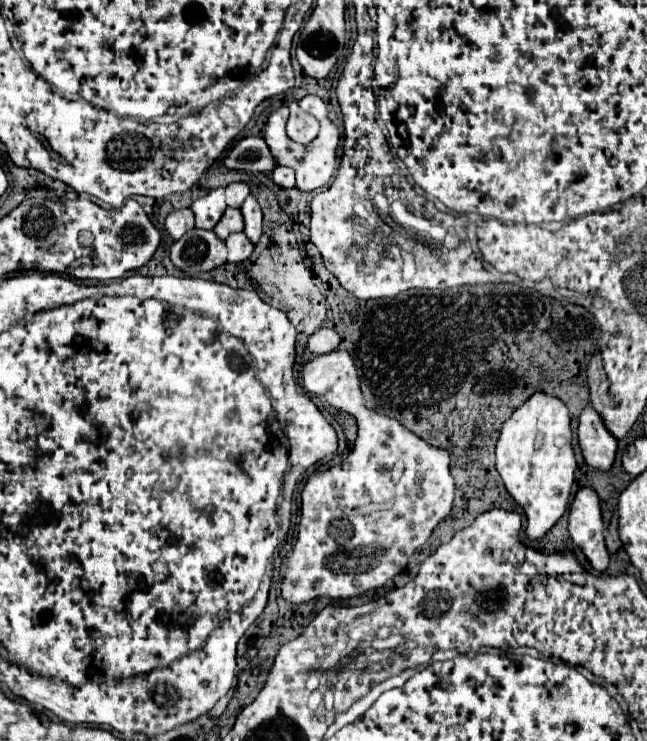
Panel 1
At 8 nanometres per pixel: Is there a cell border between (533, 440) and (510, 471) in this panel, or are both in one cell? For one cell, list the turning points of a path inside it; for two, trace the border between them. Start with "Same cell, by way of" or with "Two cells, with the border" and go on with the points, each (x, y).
Same cell, by way of (522, 456)

